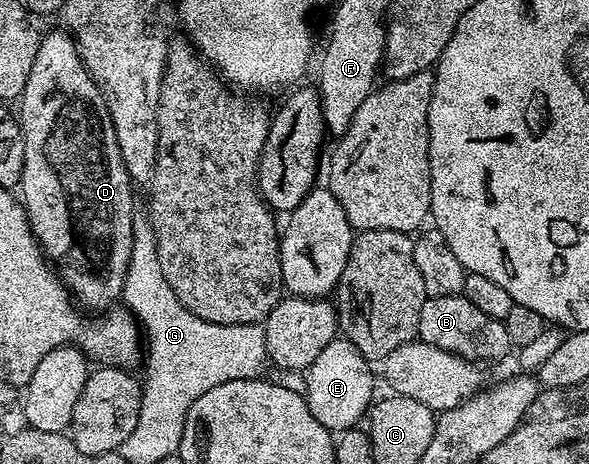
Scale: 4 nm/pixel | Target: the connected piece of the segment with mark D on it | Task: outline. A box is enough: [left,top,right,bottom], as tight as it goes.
[17,29,137,312]

